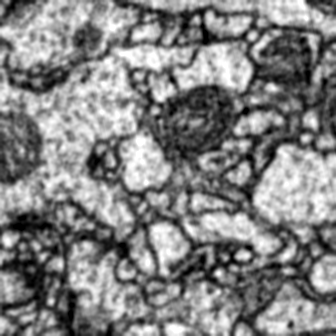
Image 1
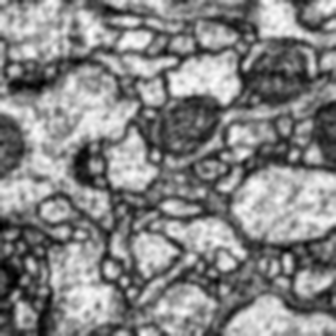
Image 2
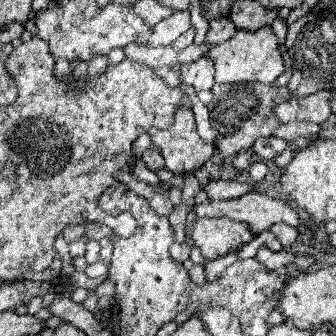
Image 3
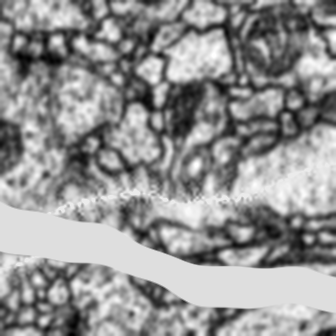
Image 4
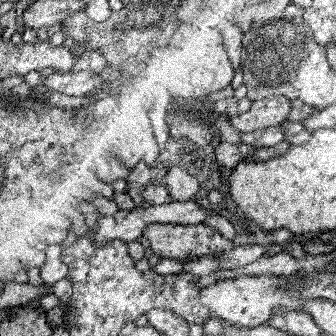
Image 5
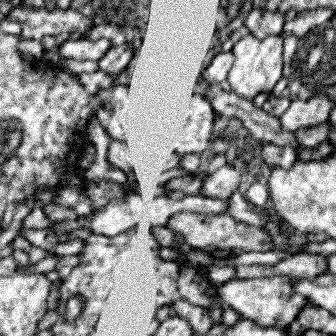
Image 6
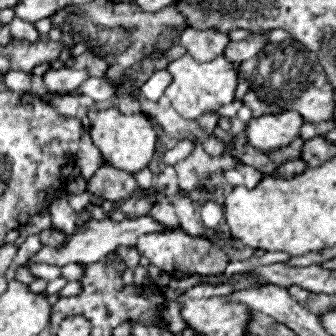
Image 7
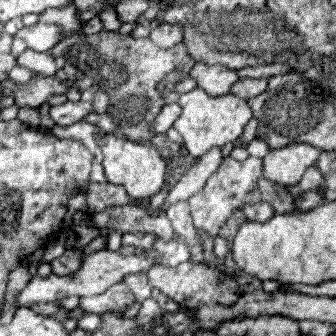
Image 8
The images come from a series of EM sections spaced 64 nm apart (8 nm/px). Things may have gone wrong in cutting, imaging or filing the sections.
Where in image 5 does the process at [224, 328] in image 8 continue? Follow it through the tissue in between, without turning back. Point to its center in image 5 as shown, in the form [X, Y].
[331, 319]

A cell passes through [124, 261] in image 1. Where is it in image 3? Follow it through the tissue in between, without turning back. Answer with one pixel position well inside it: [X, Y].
[180, 252]

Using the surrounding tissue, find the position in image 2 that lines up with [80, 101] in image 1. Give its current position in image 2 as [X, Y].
[69, 102]

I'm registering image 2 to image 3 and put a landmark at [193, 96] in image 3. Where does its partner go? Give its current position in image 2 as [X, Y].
[146, 111]

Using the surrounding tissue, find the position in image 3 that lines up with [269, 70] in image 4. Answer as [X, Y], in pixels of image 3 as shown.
[318, 76]

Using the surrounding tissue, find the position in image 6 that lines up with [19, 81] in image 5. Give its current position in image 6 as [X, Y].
[44, 42]

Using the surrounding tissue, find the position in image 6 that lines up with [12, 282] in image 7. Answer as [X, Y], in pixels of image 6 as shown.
[17, 252]

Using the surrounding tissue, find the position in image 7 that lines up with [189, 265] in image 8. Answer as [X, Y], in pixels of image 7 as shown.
[179, 232]

